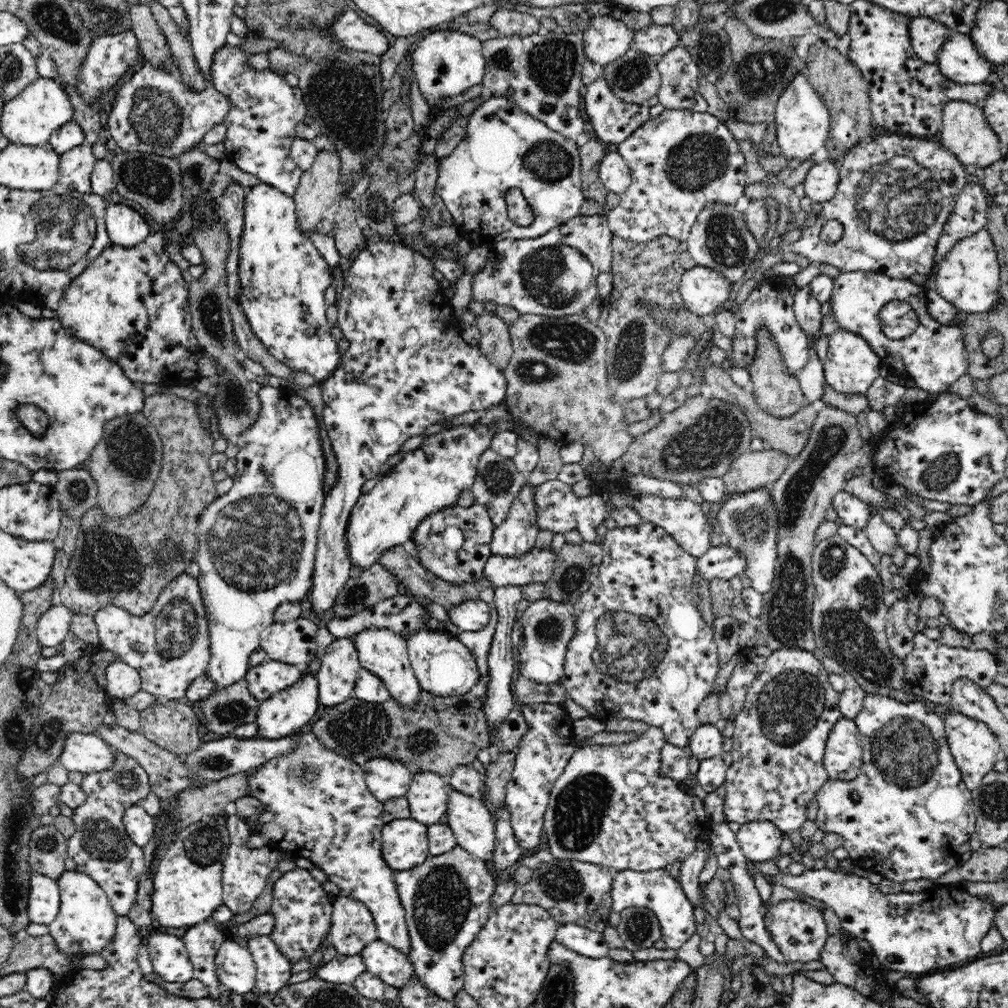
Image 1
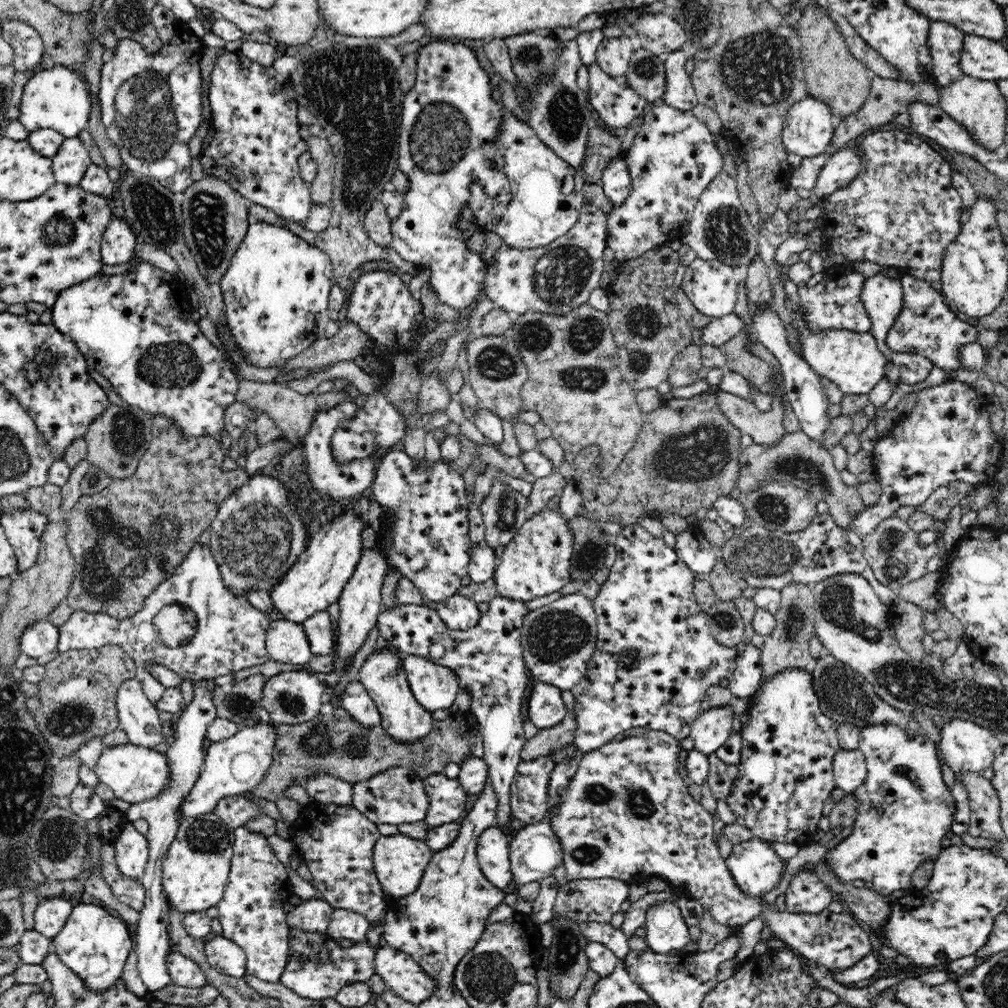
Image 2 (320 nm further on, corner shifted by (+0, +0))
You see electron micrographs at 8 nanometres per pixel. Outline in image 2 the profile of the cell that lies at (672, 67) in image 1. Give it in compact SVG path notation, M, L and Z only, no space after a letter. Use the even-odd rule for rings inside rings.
M682 50L669 52L664 59L666 86L662 97L667 106L680 111L692 111L699 104L690 75L686 73L686 55Z

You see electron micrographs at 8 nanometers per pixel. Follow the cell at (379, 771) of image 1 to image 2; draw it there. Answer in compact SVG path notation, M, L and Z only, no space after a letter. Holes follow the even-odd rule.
M394 766L378 772L368 780L353 785L351 804L366 819L377 824L410 824L424 821L429 807L423 779L409 767Z

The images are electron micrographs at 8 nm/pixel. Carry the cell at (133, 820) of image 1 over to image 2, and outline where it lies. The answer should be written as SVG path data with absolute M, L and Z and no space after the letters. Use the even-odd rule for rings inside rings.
M128 822L113 841L116 865L122 877L141 882L149 860L147 838Z

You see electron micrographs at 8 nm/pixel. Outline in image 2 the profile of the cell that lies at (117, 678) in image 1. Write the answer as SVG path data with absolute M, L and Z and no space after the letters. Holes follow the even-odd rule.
M137 678L125 680L121 684L116 706L119 727L128 735L130 744L149 749L165 747L162 733L164 722L160 719L158 709L146 697L142 683Z

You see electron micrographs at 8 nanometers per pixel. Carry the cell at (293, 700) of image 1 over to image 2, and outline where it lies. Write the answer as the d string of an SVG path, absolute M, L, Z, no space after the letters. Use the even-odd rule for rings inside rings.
M267 722L250 728L241 728L234 736L210 742L208 748L204 750L202 772L178 808L180 822L190 817L214 812L218 800L224 796L252 793L271 767L274 740L276 740L275 728Z

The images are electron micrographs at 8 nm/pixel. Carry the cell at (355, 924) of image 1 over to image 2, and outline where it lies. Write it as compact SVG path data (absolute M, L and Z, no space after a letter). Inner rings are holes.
M334 909L327 933L334 939L348 938L357 943L366 939L368 929L369 920L363 914L346 909Z

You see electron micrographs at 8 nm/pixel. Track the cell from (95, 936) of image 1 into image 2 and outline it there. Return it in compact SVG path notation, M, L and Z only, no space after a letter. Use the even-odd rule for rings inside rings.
M95 901L74 907L63 929L51 939L51 944L67 968L73 970L90 991L96 993L103 993L117 983L134 946L127 922Z

